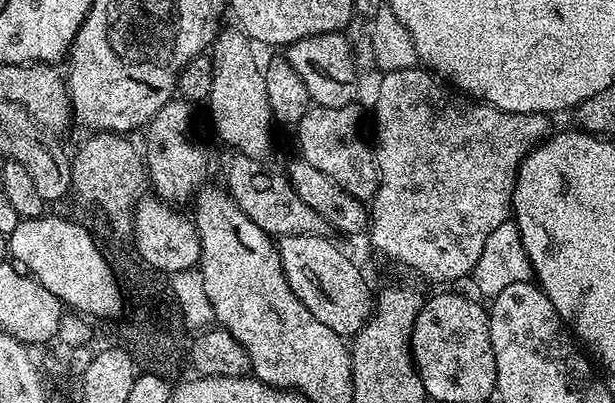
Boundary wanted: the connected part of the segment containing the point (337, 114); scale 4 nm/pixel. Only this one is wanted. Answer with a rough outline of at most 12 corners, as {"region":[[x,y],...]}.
{"region":[[311,105],[296,124],[300,156],[344,192],[373,199],[362,178],[357,105]]}

